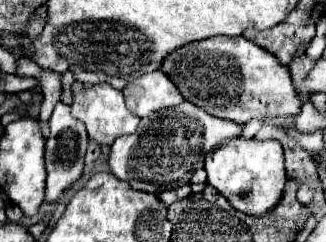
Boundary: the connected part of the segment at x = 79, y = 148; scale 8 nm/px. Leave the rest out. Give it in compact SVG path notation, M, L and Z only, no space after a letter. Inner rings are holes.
M65 103L55 105L53 115L49 119L49 125L51 125L51 135L49 135L47 145L45 145L45 163L47 163L45 201L55 203L61 197L61 193L69 185L73 185L83 173L85 151L87 151L87 131L85 131L85 125L71 115L69 105L65 105Z

